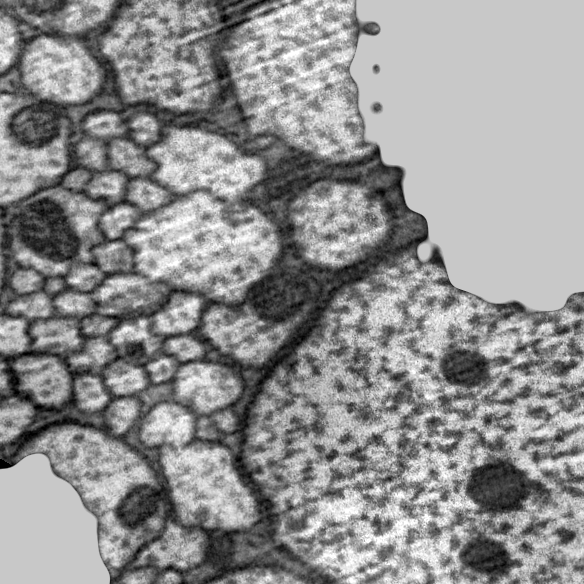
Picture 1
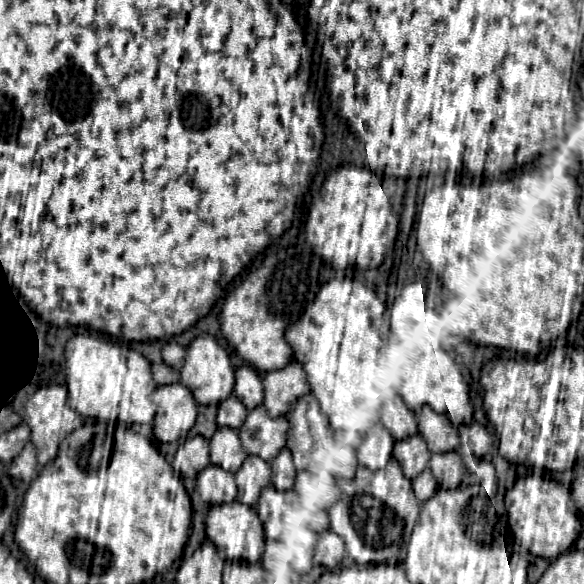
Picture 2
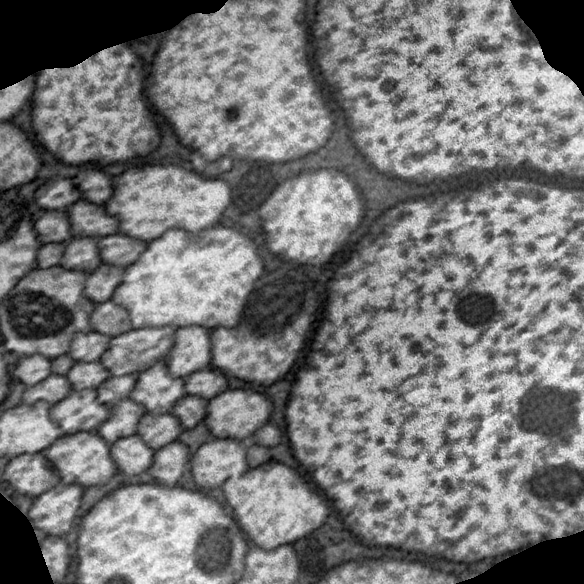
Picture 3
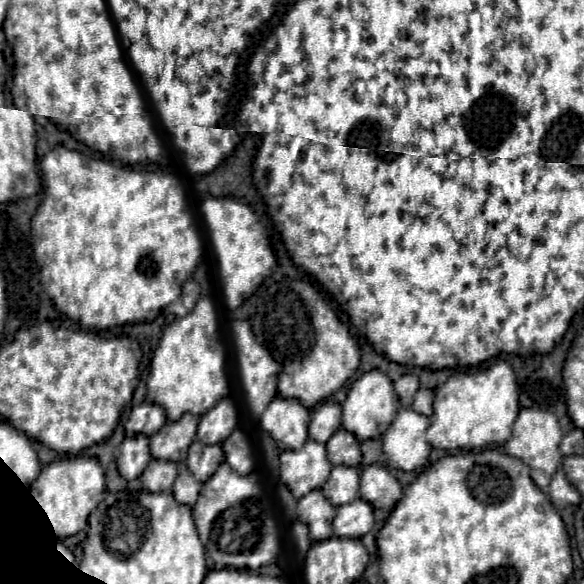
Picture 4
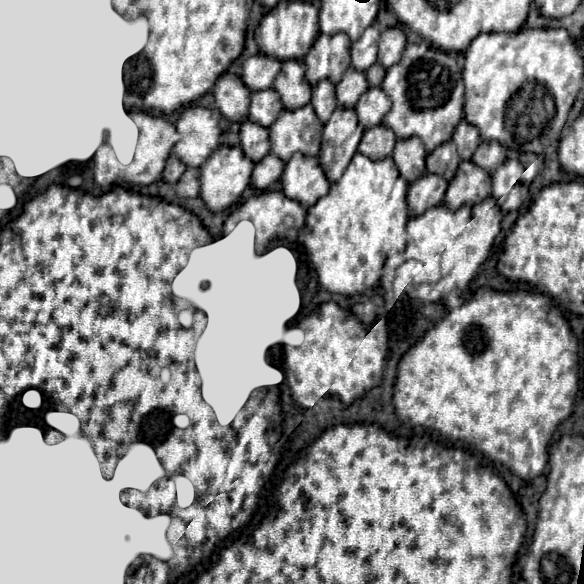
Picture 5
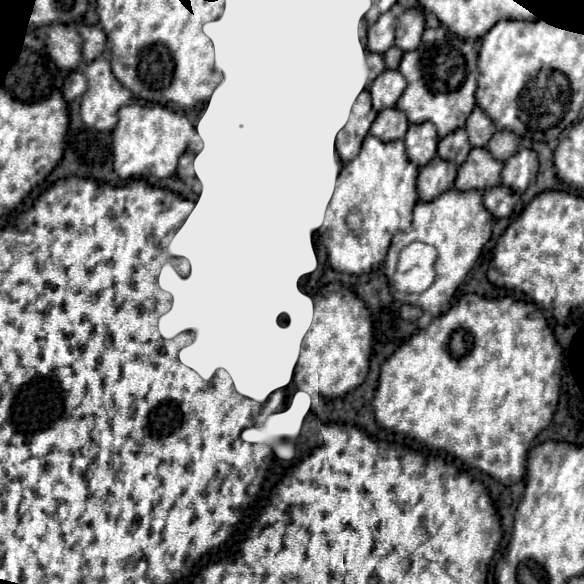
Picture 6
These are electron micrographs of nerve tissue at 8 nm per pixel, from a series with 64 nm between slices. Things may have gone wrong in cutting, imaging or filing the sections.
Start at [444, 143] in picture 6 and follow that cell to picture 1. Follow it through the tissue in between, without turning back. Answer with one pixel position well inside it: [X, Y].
[109, 186]

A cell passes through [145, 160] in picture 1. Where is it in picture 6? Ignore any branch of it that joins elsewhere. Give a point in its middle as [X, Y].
[481, 172]

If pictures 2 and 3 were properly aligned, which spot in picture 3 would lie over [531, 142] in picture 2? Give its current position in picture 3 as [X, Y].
[330, 14]

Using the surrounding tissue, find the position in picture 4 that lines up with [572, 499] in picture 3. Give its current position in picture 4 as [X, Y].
[582, 133]

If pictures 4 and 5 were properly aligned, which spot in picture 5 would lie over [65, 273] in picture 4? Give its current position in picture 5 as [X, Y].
[555, 357]

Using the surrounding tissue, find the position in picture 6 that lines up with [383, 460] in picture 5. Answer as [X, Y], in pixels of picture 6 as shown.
[363, 462]

